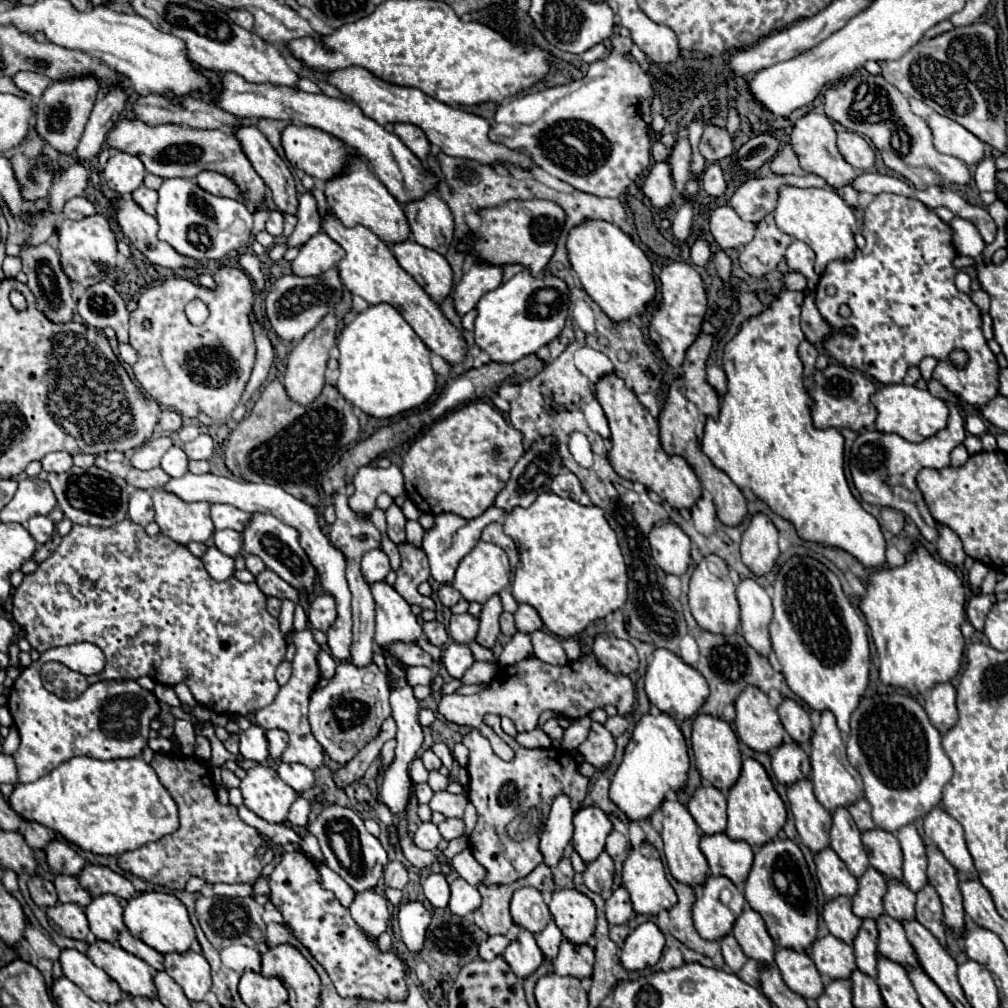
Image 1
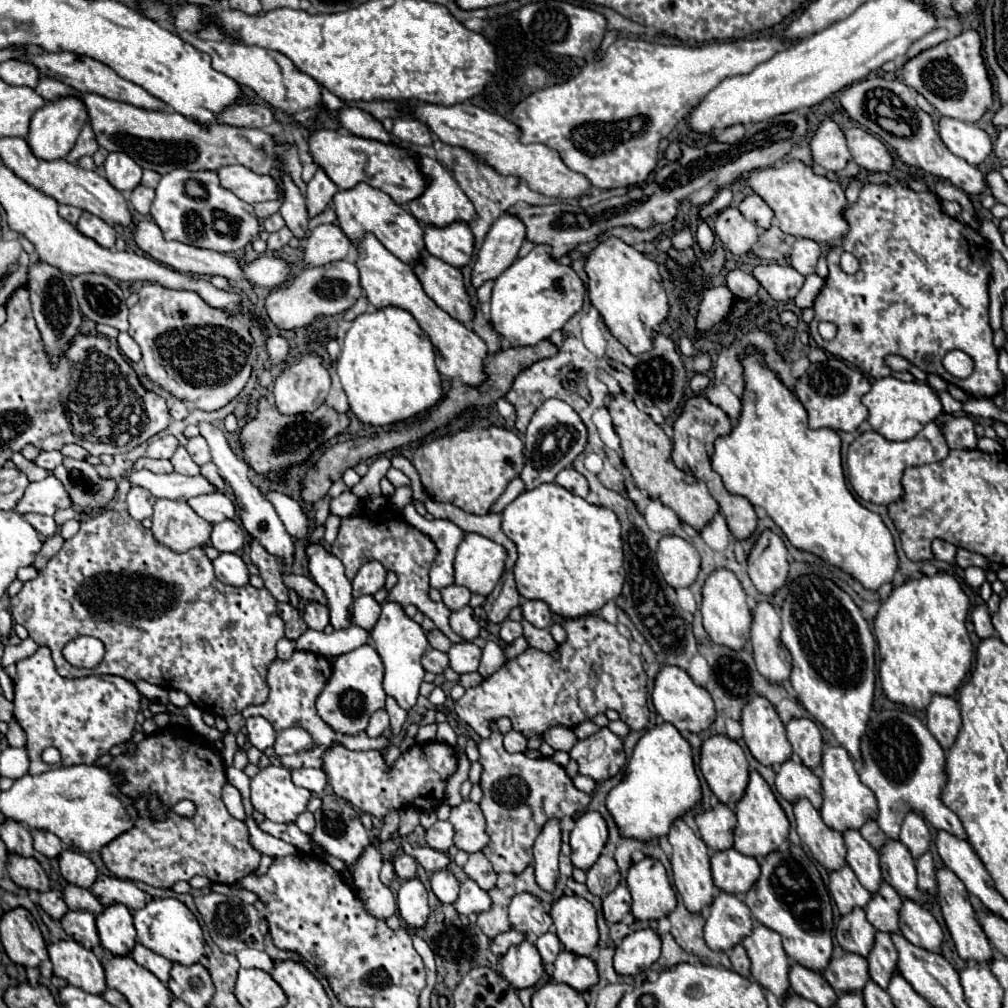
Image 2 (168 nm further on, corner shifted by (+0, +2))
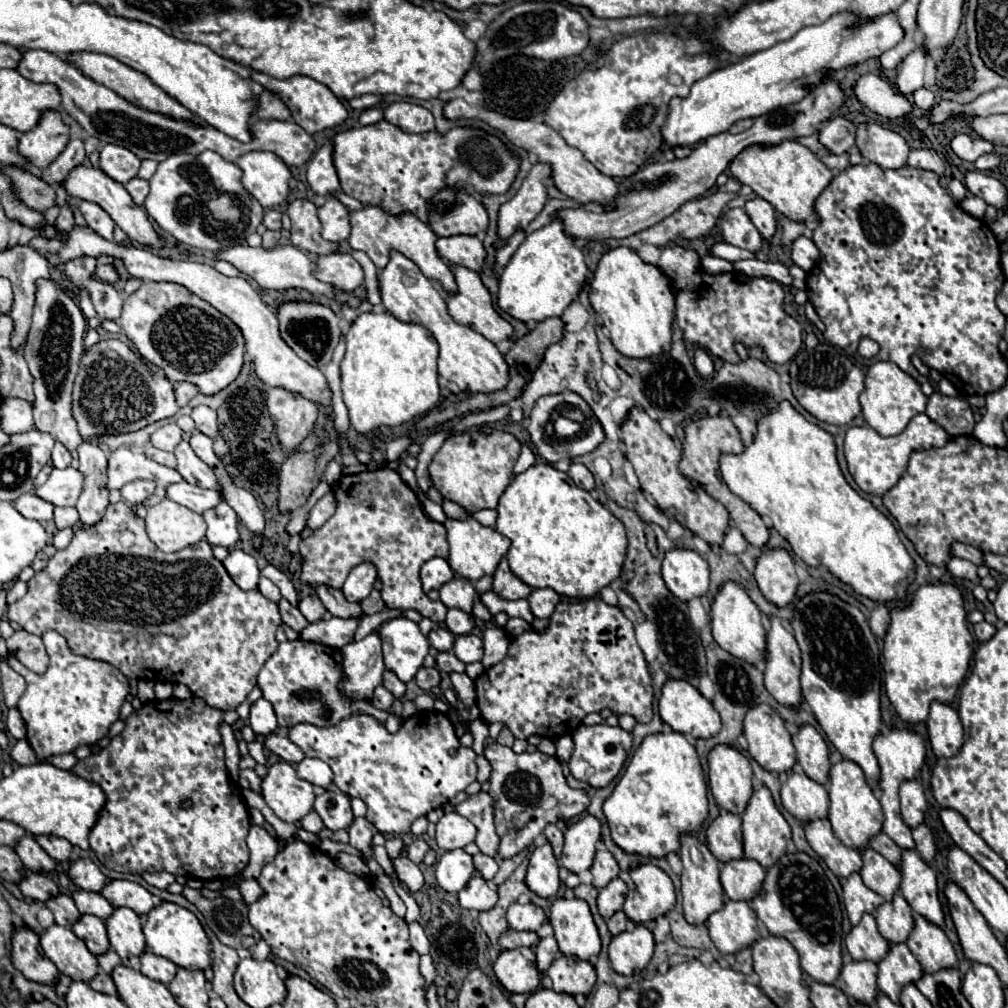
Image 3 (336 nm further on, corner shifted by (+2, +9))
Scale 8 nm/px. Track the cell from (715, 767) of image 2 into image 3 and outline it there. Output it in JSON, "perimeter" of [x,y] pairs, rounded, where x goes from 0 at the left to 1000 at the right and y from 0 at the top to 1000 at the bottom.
{"perimeter":[[[710,740],[702,750],[702,758],[702,778],[710,798],[734,810],[748,786],[748,768],[742,752],[726,740]]]}

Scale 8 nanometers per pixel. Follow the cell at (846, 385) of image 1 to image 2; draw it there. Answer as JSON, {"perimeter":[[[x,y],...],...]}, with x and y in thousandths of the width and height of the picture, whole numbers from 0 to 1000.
{"perimeter":[[[821,354],[817,360],[806,360],[802,368],[792,376],[788,390],[802,408],[804,426],[827,426],[827,428],[849,428],[855,418],[861,416],[861,406],[855,402],[855,392],[863,388],[861,374],[849,366],[841,364],[829,354]]]}

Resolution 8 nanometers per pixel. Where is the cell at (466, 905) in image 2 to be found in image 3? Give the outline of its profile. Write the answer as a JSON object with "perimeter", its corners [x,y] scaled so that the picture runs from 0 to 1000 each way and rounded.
{"perimeter":[[[470,869],[456,885],[454,885],[454,893],[456,893],[456,899],[458,901],[464,901],[464,903],[486,903],[494,889],[488,881],[484,881],[482,873],[478,869]]]}

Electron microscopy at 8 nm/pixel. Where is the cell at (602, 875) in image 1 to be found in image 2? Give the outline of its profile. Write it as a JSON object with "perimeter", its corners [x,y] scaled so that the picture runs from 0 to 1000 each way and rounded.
{"perimeter":[[[595,848],[593,854],[581,864],[581,868],[583,868],[583,872],[581,872],[583,884],[597,892],[603,886],[607,886],[615,876],[615,866],[613,866],[611,854],[603,848]]]}

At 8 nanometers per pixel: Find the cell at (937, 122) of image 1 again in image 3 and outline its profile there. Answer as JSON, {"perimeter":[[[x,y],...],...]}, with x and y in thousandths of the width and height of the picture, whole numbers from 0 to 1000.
{"perimeter":[[[948,133],[948,135],[944,137],[944,149],[946,149],[954,159],[966,161],[966,159],[972,157],[972,155],[986,151],[986,143],[980,141],[980,139],[974,139],[974,137],[964,137],[964,135],[960,135],[960,133]]]}

